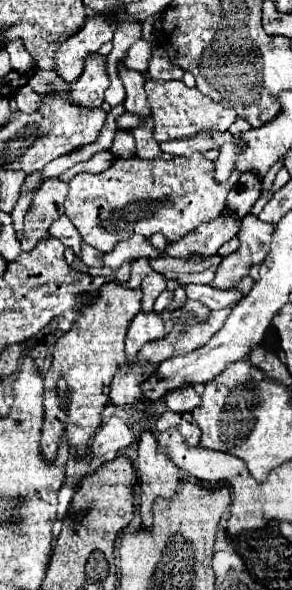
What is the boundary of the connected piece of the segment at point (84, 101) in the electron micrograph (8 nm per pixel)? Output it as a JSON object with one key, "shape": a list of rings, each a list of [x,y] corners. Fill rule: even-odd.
{"shape":[[[91,55],[87,59],[83,75],[71,85],[71,99],[81,107],[101,107],[107,87],[109,77],[105,73],[105,57]]]}

